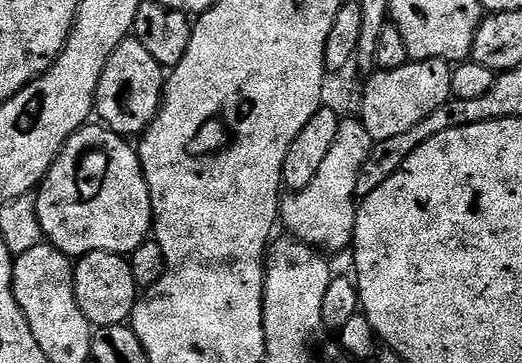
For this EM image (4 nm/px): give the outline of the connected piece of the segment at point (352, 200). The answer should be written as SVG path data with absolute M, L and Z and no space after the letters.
M345 116L341 120L338 139L334 139L334 147L330 147L330 155L326 155L310 187L297 193L288 193L281 200L279 220L289 229L287 232L293 238L328 255L340 253L352 245L358 208L358 171L362 171L373 144L370 131L366 131L364 124L355 116Z

